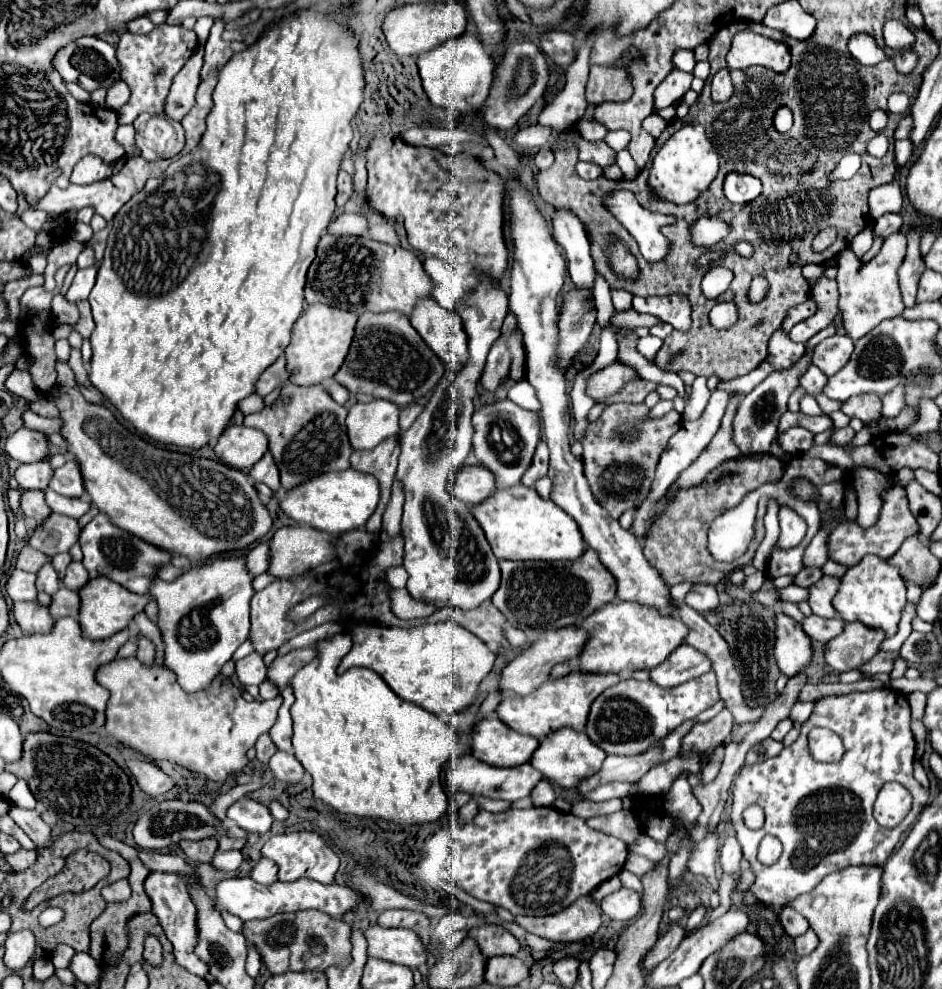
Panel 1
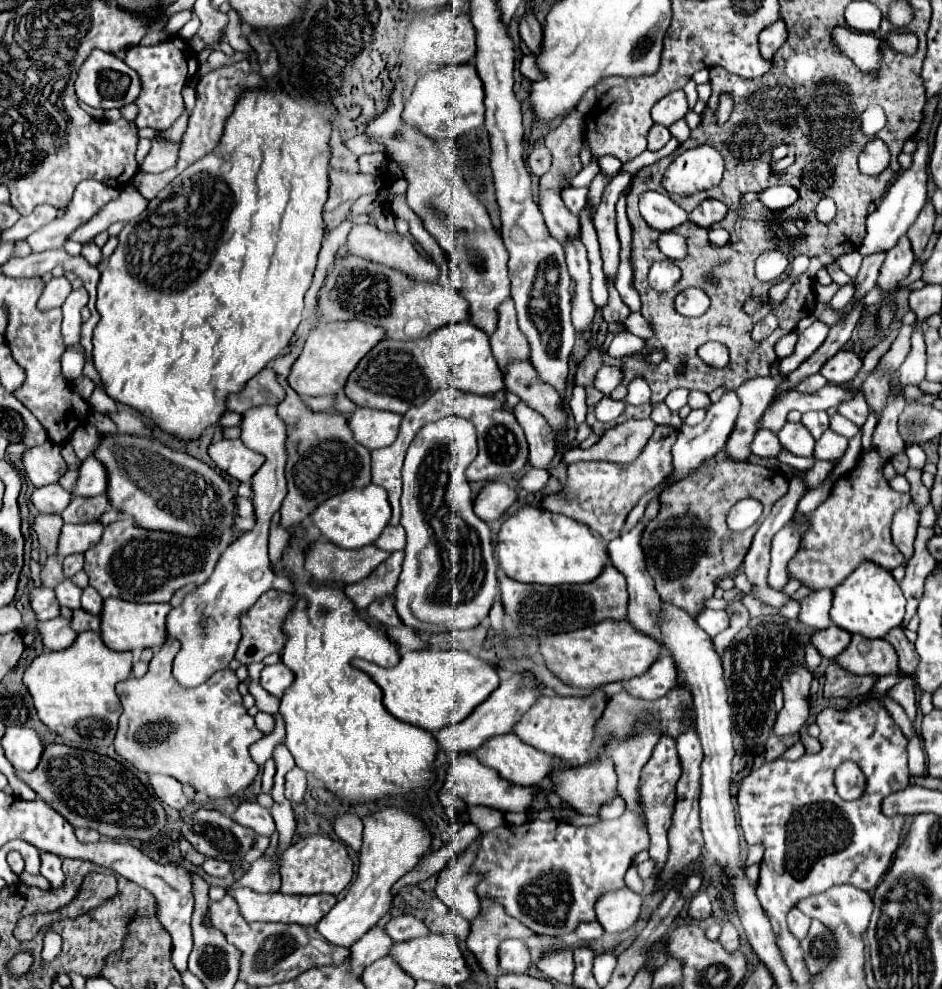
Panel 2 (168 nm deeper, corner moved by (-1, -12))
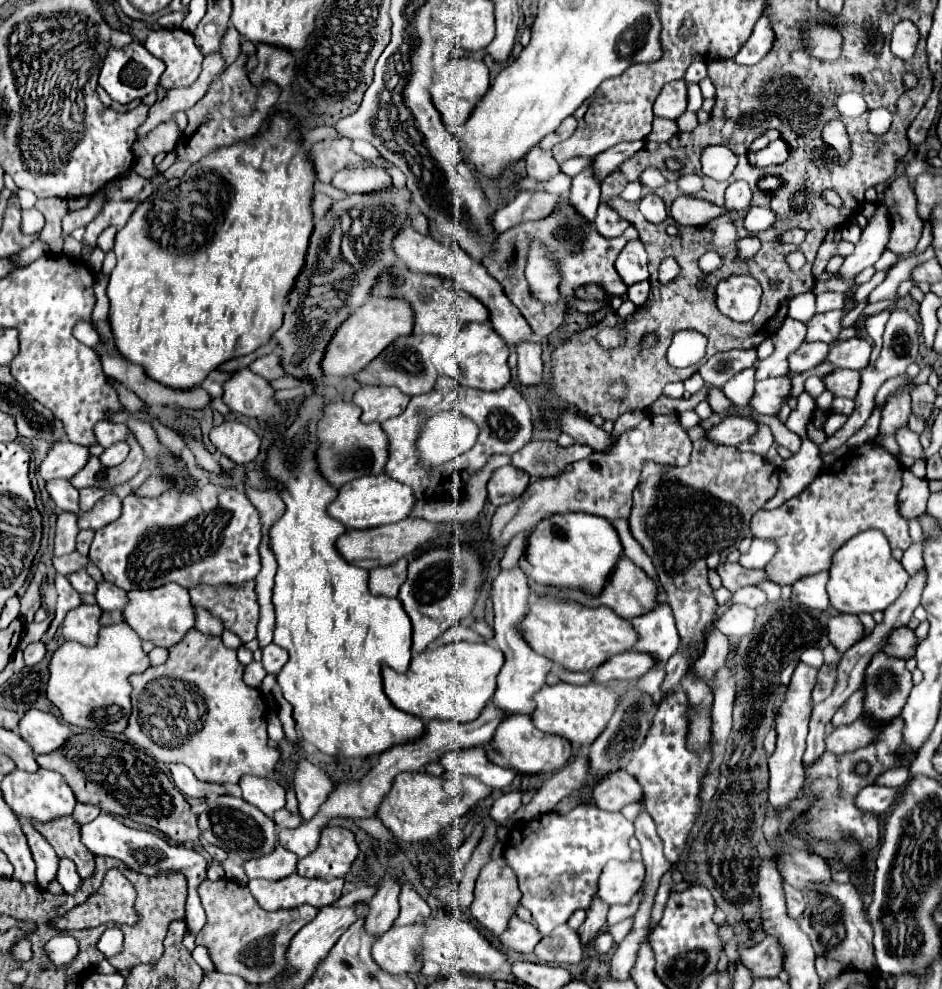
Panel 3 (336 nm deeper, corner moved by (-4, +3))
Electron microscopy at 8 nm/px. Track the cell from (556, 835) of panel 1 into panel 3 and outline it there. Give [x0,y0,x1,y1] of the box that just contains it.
[505,806,633,934]

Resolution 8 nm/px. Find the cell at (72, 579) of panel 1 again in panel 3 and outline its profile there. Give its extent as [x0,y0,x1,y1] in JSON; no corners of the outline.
[97,582,129,612]

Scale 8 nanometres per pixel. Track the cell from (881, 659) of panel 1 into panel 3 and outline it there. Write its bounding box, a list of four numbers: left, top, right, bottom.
[811,664,837,704]

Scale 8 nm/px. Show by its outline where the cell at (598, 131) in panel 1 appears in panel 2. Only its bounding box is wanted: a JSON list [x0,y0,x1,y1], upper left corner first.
[572,165,598,187]

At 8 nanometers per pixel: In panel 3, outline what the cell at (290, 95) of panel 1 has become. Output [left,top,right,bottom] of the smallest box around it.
[109,116,315,388]

